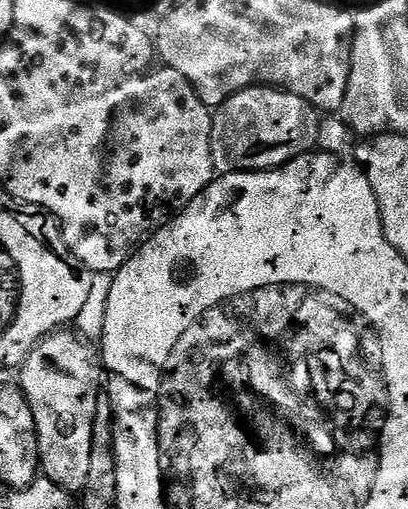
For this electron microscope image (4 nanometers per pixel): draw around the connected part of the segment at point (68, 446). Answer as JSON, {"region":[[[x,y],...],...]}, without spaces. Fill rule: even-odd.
{"region":[[[69,328],[41,339],[19,367],[21,390],[35,416],[40,469],[44,477],[70,492],[81,492],[87,484],[92,424],[97,396],[103,390],[102,378],[103,363],[94,343]]]}

